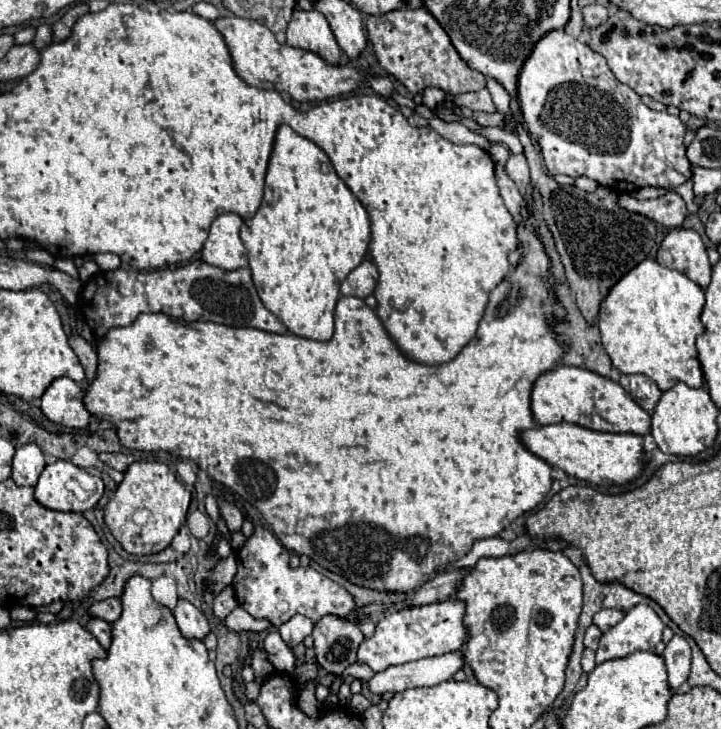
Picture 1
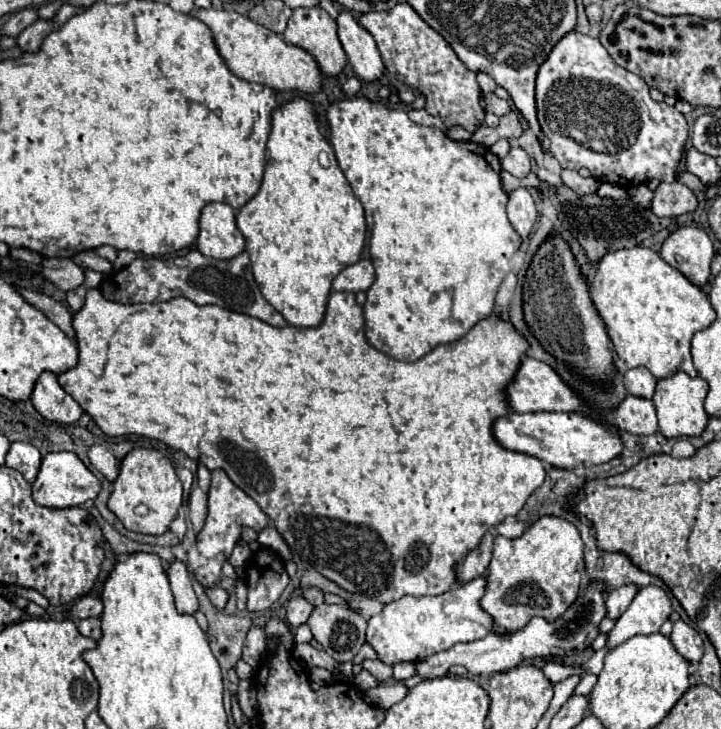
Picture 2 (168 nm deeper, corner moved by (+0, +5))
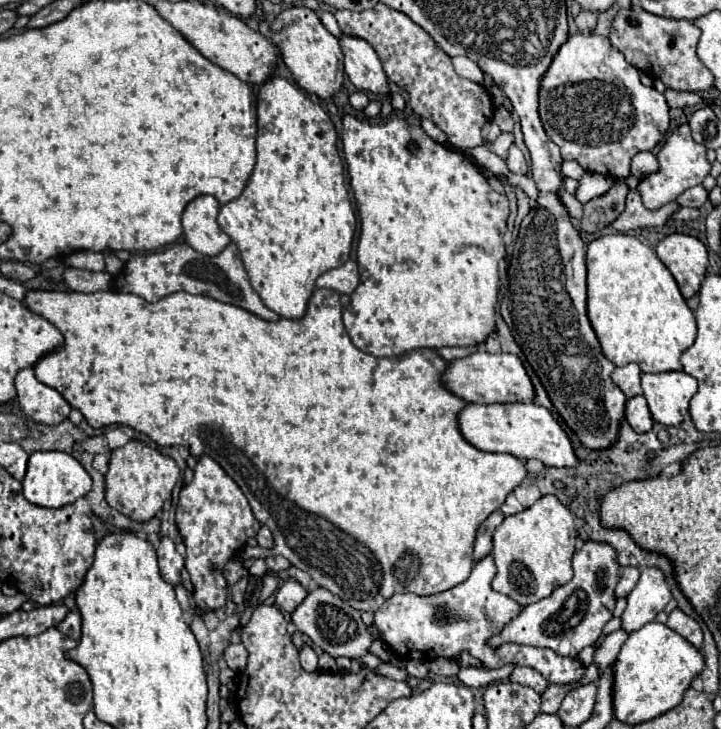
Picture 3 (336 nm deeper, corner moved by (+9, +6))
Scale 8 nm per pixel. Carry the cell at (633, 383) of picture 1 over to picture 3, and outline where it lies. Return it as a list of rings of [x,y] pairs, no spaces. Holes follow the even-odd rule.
[[[627,364],[623,368],[615,368],[611,378],[627,398],[643,394],[643,390],[641,390],[641,368],[637,364]]]

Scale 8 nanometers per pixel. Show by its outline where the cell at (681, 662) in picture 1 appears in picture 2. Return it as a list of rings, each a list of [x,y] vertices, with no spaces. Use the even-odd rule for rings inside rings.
[[[678,619],[674,623],[674,631],[670,635],[676,651],[690,663],[696,663],[702,659],[704,655],[704,643],[702,637],[696,629],[692,629],[688,623],[684,623],[682,619]]]

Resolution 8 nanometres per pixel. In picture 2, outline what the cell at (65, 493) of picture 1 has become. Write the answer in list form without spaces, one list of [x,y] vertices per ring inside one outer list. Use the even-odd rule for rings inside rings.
[[[60,451],[60,453],[48,453],[42,459],[40,473],[36,481],[32,483],[32,499],[38,505],[54,507],[54,509],[66,509],[84,505],[84,501],[94,499],[100,491],[100,479],[76,457],[72,451]]]

